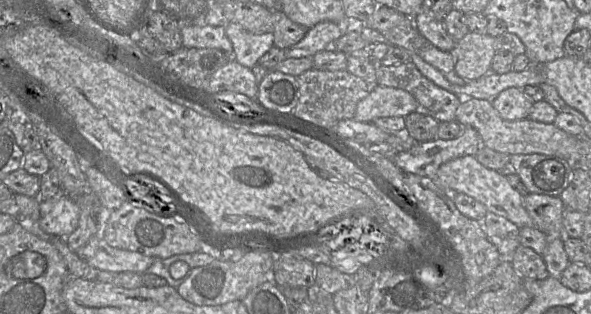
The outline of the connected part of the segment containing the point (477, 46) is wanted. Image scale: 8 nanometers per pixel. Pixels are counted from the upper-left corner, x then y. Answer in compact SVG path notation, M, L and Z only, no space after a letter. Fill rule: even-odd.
M469 32L452 51L455 71L466 81L478 79L491 71L496 53L495 37Z

